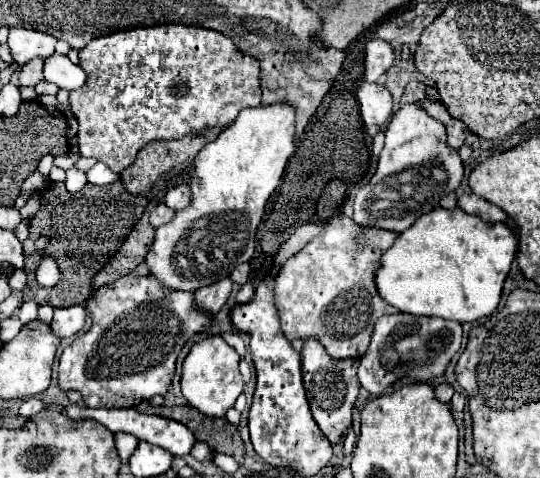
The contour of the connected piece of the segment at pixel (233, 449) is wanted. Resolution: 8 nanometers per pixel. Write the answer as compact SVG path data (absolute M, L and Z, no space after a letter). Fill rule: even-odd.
M141 404L137 410L157 414L157 416L167 416L177 422L183 422L197 440L209 444L213 452L229 454L241 462L243 458L243 442L239 436L239 430L231 426L225 418L207 418L205 414L199 414L193 406L151 406L151 404Z

